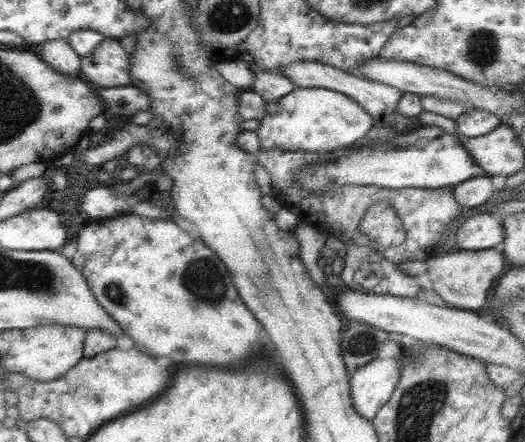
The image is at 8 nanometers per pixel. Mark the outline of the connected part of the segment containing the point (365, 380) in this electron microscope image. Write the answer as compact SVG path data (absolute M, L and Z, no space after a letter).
M402 355L374 358L350 374L352 407L364 419L372 421L376 412L391 398L402 368Z

